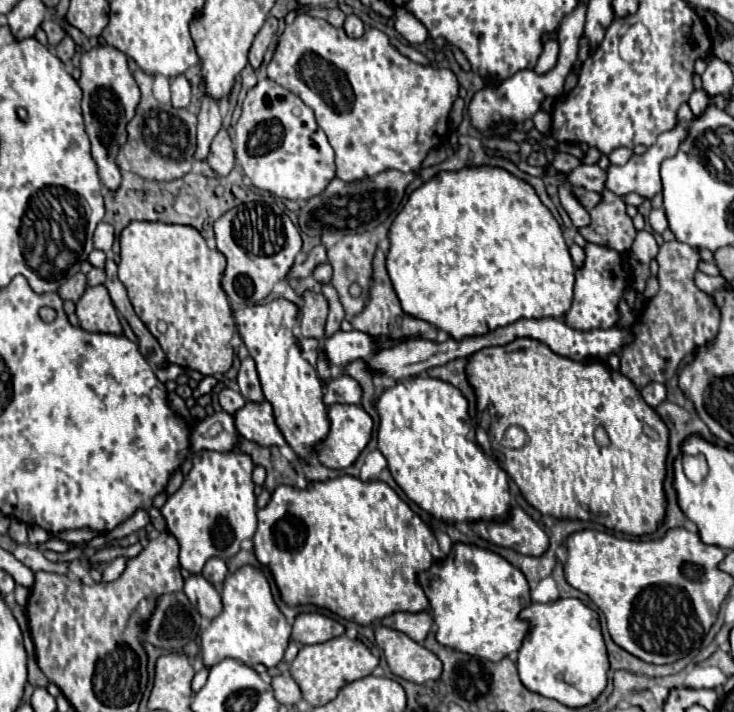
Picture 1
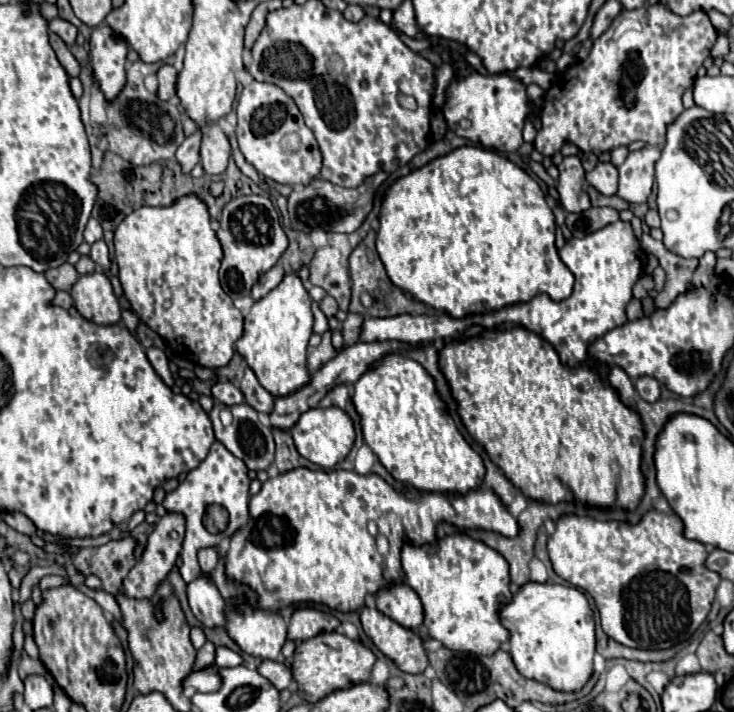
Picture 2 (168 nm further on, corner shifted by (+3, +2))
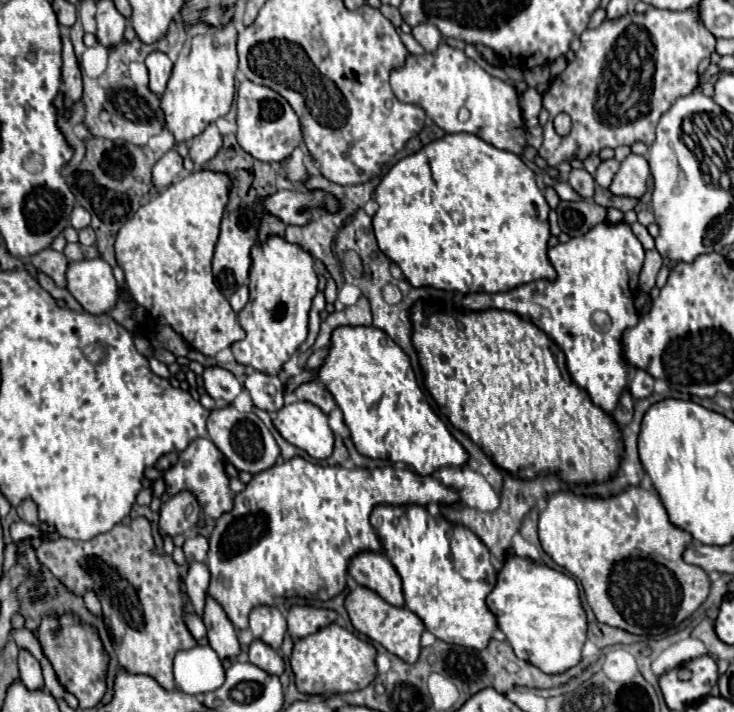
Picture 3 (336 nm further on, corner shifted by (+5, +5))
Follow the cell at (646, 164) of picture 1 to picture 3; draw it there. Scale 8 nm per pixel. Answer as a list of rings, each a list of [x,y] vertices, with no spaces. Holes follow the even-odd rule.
[[[630,153],[622,163],[618,173],[614,175],[614,181],[610,185],[610,191],[614,195],[624,195],[624,197],[634,197],[640,199],[646,191],[646,181],[648,181],[648,161],[642,155]]]

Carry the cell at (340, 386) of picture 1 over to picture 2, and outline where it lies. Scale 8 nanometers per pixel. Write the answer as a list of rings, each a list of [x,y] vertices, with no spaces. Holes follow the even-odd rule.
[[[340,384],[338,388],[332,388],[322,400],[320,400],[320,408],[328,408],[328,406],[336,406],[336,408],[344,408],[350,400],[350,392],[348,392],[348,386]]]

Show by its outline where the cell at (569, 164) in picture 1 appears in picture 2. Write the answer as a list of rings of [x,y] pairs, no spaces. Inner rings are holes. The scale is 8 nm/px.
[[[566,156],[562,164],[558,166],[560,178],[558,178],[558,194],[560,202],[568,212],[584,212],[590,208],[588,198],[588,182],[584,176],[584,168],[578,160],[578,156]]]

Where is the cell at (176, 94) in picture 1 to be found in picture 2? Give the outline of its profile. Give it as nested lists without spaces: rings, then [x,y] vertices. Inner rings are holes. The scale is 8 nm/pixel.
[[[162,64],[160,70],[156,72],[158,76],[158,98],[160,100],[168,100],[172,96],[176,96],[176,76],[178,72],[174,70],[174,66],[170,64]]]

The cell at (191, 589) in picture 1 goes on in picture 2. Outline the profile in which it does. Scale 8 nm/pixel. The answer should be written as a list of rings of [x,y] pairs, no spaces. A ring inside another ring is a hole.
[[[198,578],[188,584],[188,602],[194,616],[208,628],[226,626],[226,604],[216,584],[206,578]]]

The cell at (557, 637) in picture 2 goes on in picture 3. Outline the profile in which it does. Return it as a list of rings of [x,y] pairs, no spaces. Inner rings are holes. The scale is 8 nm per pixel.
[[[514,555],[514,557],[508,557],[502,571],[498,573],[498,583],[488,595],[486,603],[488,603],[488,609],[496,615],[498,627],[506,635],[516,657],[536,665],[542,673],[564,673],[570,667],[580,663],[582,647],[586,641],[586,613],[582,609],[578,585],[572,577]]]

